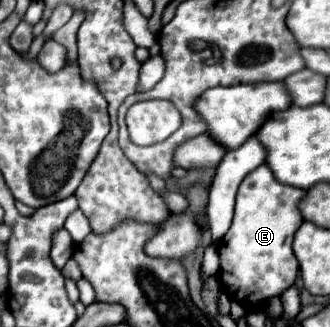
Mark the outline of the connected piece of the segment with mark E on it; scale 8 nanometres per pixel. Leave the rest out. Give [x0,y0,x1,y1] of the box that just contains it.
[216,164,304,308]

